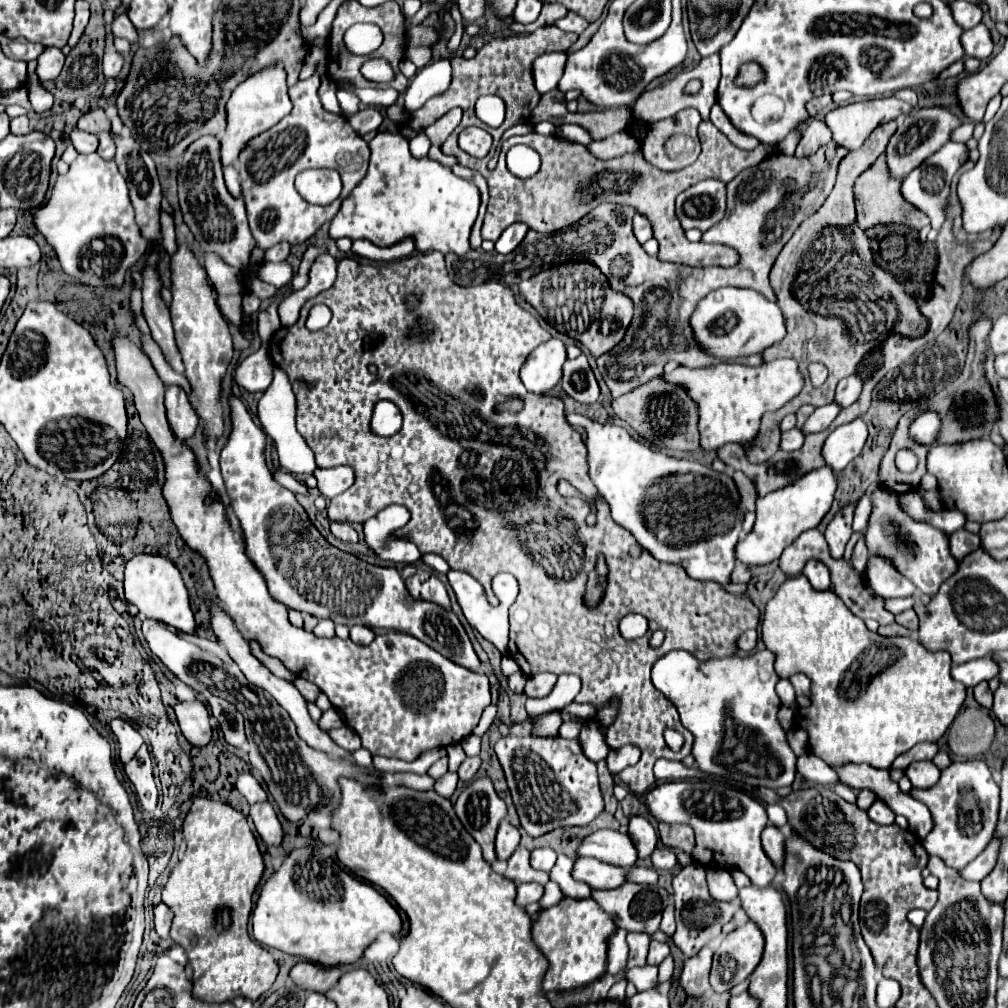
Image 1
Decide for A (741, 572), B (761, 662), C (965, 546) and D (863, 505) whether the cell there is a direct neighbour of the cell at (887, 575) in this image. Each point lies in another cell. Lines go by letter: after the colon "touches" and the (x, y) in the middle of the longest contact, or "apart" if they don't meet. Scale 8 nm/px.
A: apart
B: apart
C: apart
D: apart

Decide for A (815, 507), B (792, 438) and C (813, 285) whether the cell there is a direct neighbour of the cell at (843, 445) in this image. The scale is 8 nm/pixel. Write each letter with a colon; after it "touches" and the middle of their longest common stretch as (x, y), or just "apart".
A: touches (831, 468)
B: apart
C: touches (830, 433)

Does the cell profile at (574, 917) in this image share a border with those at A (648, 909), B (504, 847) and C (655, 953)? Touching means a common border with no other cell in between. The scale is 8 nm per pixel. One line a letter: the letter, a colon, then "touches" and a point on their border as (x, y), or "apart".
A: touches (605, 911)
B: apart
C: apart

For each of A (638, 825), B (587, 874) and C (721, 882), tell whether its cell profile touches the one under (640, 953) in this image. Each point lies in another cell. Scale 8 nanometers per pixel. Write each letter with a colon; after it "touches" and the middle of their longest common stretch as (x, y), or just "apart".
A: apart
B: apart
C: apart

